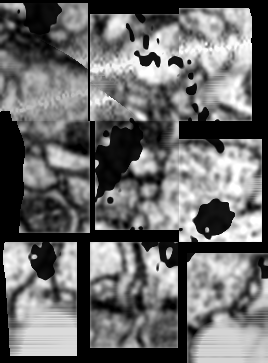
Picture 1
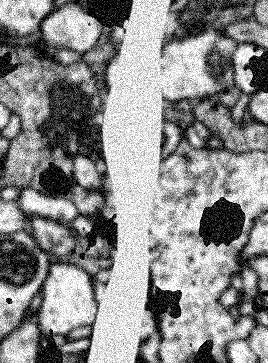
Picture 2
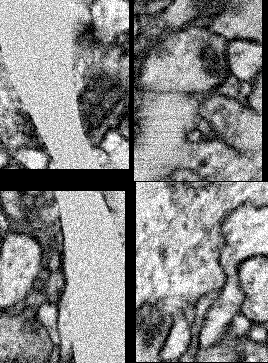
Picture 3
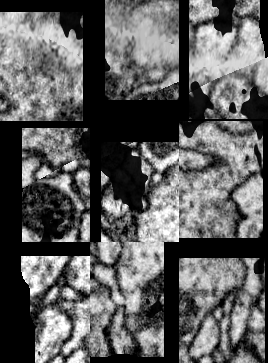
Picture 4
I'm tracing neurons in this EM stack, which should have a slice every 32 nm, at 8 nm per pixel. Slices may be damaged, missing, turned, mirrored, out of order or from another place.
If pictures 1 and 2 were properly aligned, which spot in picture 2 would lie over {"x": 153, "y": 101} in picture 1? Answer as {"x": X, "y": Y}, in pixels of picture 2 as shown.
{"x": 178, "y": 113}

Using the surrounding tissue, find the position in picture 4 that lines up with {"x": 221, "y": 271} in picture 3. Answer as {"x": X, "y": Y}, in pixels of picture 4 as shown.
{"x": 242, "y": 264}

